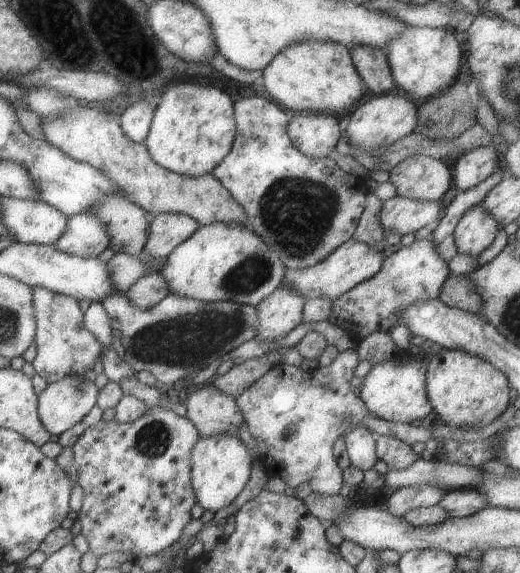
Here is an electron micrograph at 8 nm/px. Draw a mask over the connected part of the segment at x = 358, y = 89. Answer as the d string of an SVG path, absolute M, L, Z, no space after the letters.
M303 41L285 47L263 70L263 93L283 108L298 113L339 115L361 101L365 90L350 49L333 41Z

